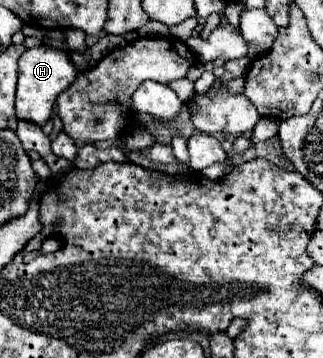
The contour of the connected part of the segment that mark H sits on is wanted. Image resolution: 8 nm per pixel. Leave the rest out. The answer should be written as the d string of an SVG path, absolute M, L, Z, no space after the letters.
M40 44L26 50L18 62L18 92L16 92L16 116L20 120L30 120L44 124L52 116L52 108L60 92L64 92L78 76L76 66L70 60L70 54L62 48Z

